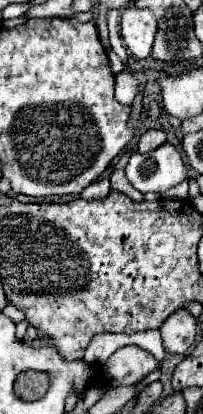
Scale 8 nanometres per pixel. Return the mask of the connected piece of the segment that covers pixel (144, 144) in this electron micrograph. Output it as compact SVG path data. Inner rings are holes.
M148 129L140 135L140 141L138 141L138 151L140 153L148 153L160 145L166 143L166 133L162 129Z

